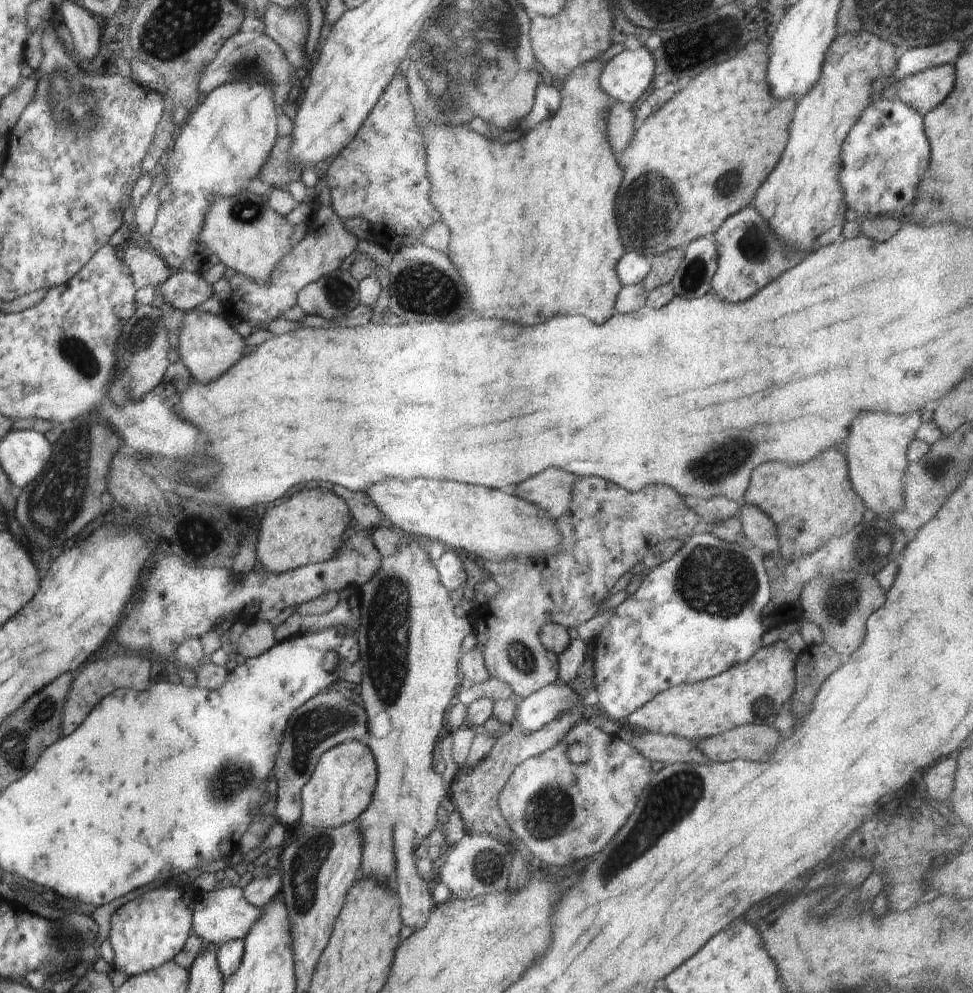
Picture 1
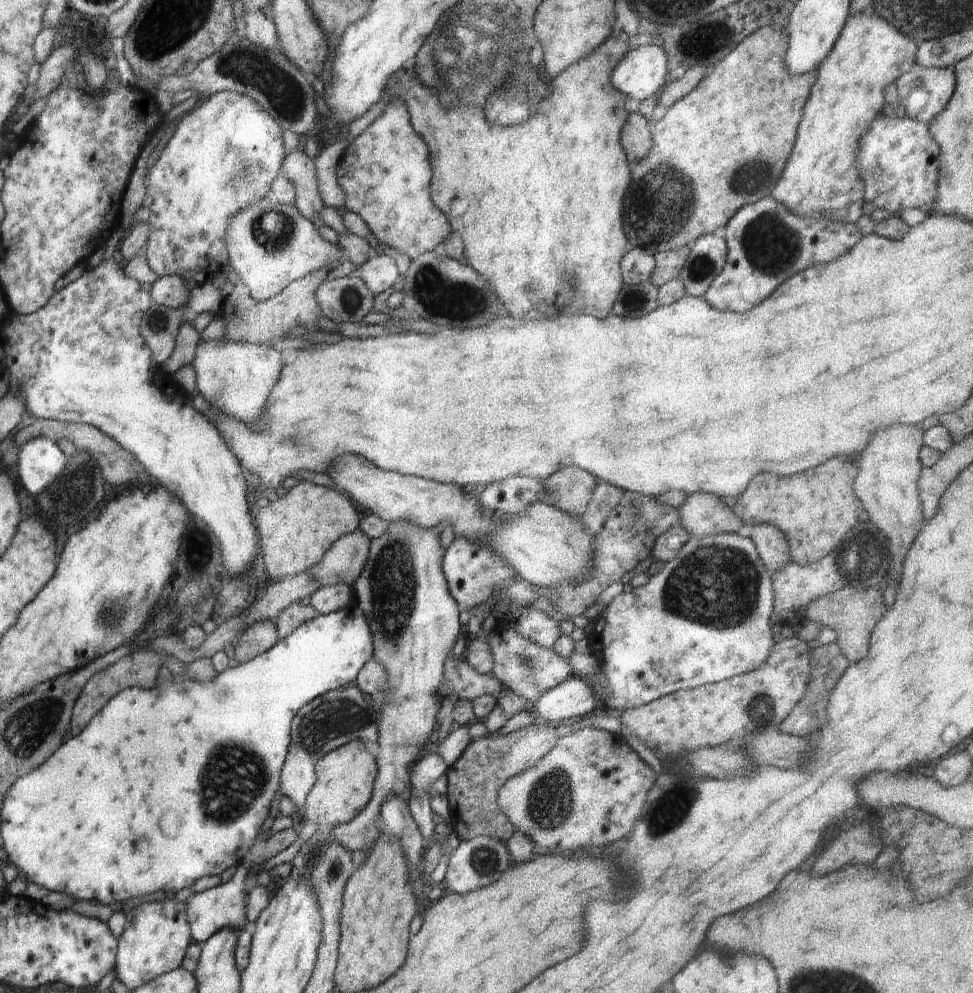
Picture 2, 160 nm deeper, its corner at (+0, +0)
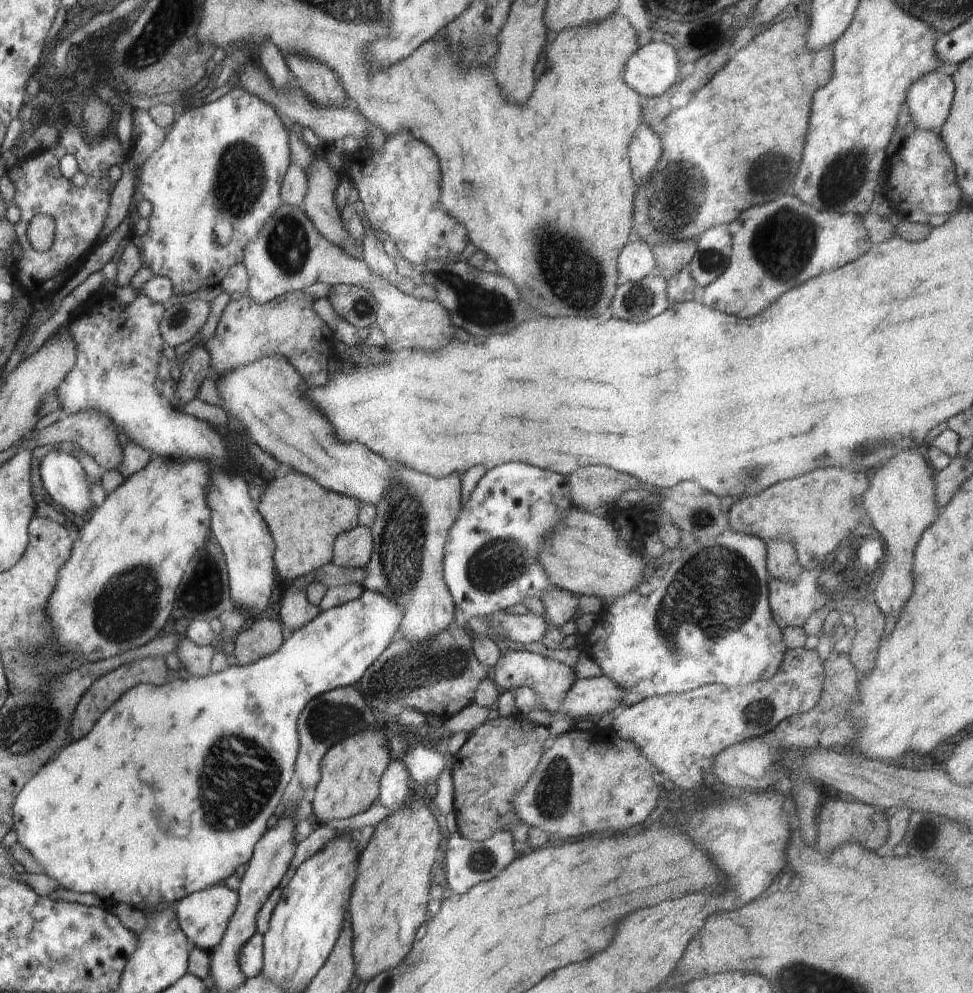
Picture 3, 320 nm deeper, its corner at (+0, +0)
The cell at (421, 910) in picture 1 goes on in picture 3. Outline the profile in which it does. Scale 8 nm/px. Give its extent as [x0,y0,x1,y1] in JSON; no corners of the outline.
[379,757,411,813]

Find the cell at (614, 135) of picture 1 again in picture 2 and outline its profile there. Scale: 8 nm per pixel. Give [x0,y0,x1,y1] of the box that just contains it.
[622,114,652,164]

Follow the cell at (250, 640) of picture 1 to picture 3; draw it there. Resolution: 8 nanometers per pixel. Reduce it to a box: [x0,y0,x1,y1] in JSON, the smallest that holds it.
[233,619,284,665]

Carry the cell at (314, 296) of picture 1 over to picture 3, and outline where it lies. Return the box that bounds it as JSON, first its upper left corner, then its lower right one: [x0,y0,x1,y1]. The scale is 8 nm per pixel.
[328,285,377,327]

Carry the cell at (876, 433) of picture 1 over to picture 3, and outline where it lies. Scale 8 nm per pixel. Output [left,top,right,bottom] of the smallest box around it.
[864,446,939,616]

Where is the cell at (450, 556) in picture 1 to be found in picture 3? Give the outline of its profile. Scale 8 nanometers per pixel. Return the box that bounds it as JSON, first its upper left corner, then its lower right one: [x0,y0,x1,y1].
[443,461,574,618]

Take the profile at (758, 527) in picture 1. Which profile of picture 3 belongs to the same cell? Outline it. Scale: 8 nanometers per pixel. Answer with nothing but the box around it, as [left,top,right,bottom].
[765,538,804,581]

